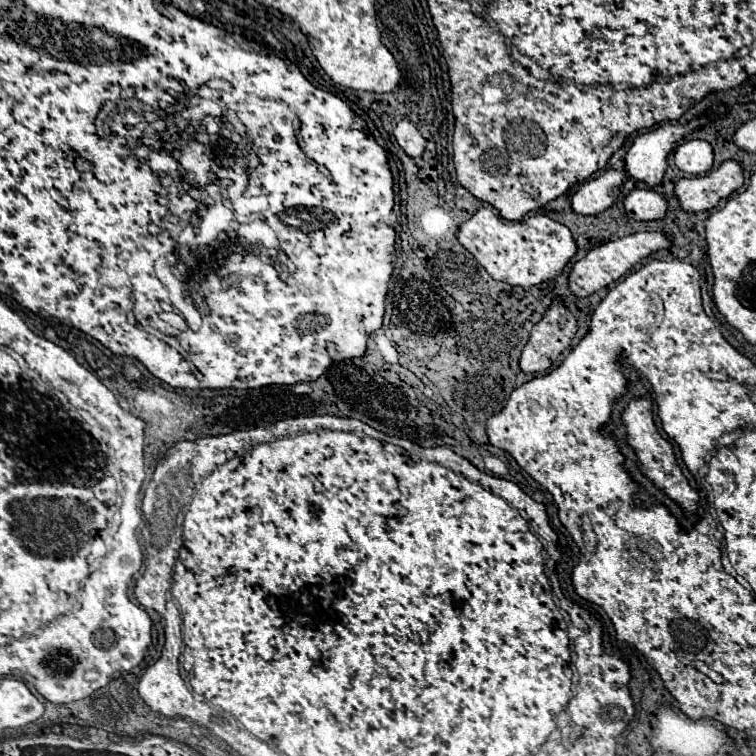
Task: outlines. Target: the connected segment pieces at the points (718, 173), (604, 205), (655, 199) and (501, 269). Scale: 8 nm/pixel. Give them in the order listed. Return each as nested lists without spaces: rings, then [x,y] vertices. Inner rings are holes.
[[[727,160],[717,170],[679,180],[675,184],[675,196],[685,212],[703,212],[715,208],[721,198],[731,196],[741,186],[743,168],[735,160]]]
[[[609,168],[605,174],[583,182],[571,198],[571,210],[581,216],[595,216],[607,210],[621,192],[625,182],[623,170]]]
[[[637,188],[623,200],[623,208],[629,218],[639,222],[649,222],[663,218],[667,210],[667,200],[653,188]]]
[[[479,208],[467,222],[459,224],[457,240],[477,258],[491,278],[523,288],[559,276],[565,264],[577,252],[569,228],[551,220],[549,216],[537,214],[519,222],[509,222],[499,218],[493,208]]]

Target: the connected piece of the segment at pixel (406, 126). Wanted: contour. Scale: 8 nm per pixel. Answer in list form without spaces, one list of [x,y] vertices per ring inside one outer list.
[[[403,120],[395,126],[395,140],[397,144],[403,148],[403,152],[411,158],[419,158],[425,150],[425,140],[419,134],[419,130],[415,128],[415,124],[411,124],[409,120]]]

